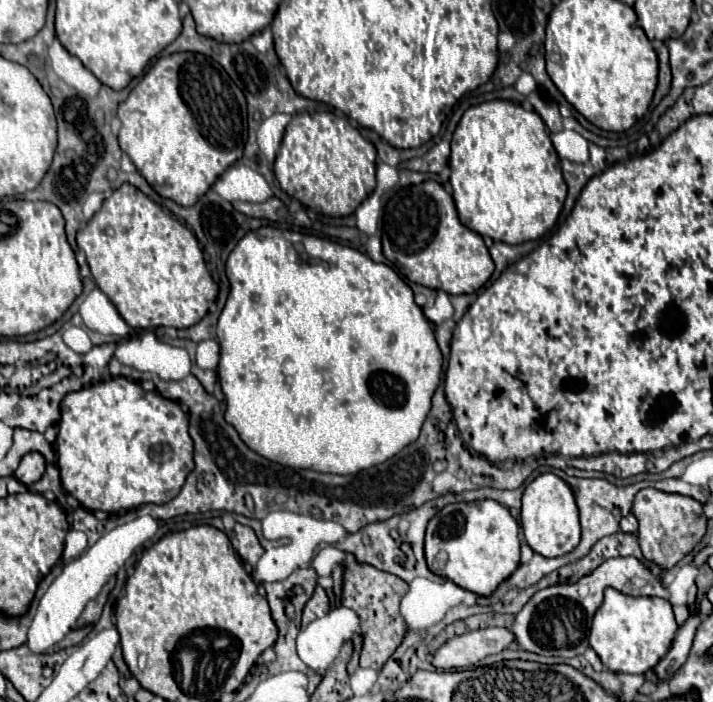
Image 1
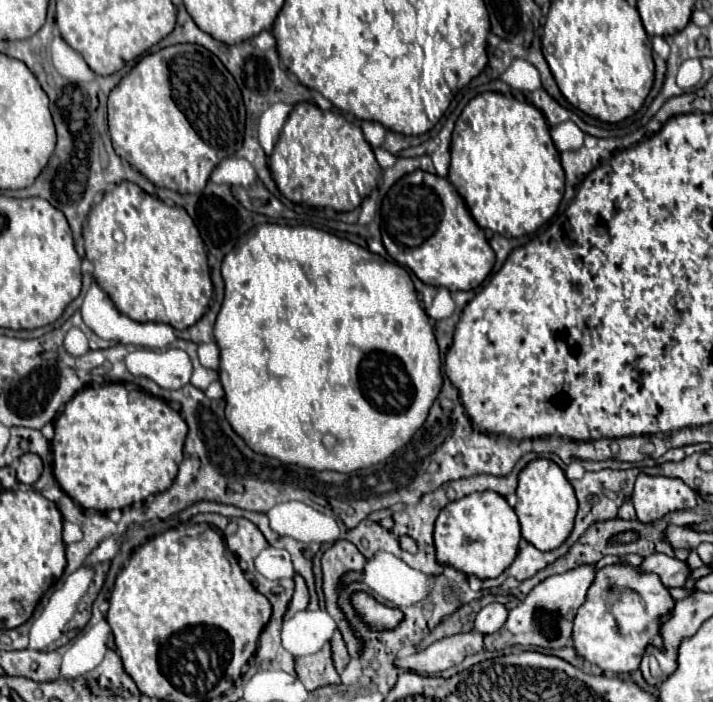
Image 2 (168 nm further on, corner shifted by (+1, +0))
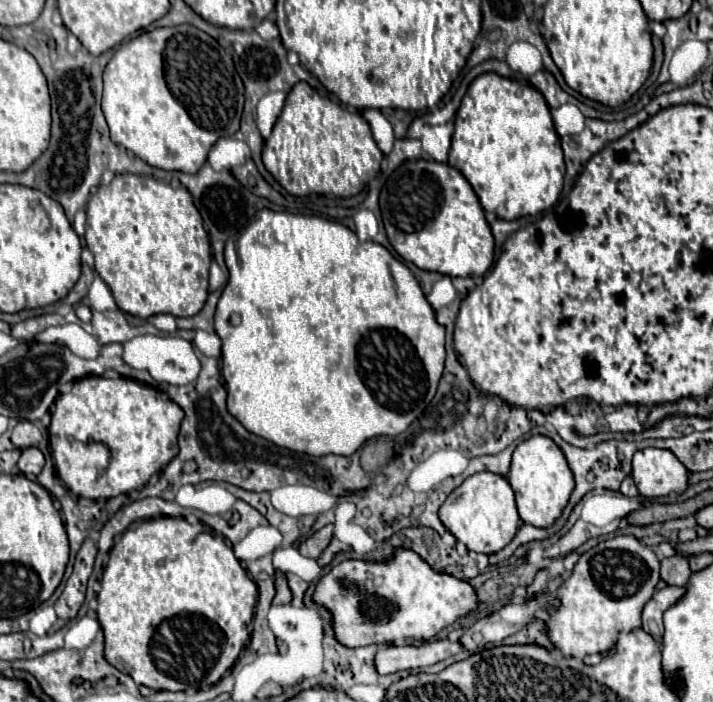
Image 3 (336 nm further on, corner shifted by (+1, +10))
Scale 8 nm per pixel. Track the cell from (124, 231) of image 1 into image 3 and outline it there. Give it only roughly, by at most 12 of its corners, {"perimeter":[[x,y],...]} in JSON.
{"perimeter":[[117,174],[85,242],[117,308],[195,316],[211,246],[187,188]]}

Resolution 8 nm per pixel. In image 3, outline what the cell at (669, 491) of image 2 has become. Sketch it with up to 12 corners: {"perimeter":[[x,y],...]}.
{"perimeter":[[671,450],[635,452],[631,476],[645,498],[687,490]]}

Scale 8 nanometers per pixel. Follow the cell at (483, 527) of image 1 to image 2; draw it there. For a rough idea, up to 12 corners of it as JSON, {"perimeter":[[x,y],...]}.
{"perimeter":[[495,492],[449,502],[437,562],[497,578],[519,550],[519,520]]}

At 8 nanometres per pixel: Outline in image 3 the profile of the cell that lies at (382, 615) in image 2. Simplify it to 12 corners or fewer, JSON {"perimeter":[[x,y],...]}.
{"perimeter":[[411,548],[343,560],[313,602],[335,640],[421,646],[475,588]]}

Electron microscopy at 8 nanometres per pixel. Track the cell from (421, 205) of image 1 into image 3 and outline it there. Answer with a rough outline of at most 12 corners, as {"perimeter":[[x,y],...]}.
{"perimeter":[[403,162],[381,190],[395,252],[483,276],[495,254],[467,178]]}

